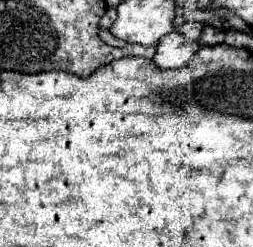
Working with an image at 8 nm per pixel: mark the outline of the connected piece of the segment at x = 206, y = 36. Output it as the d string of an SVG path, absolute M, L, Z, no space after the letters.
M204 26L200 34L200 46L216 46L220 42L224 42L224 32L212 26Z

